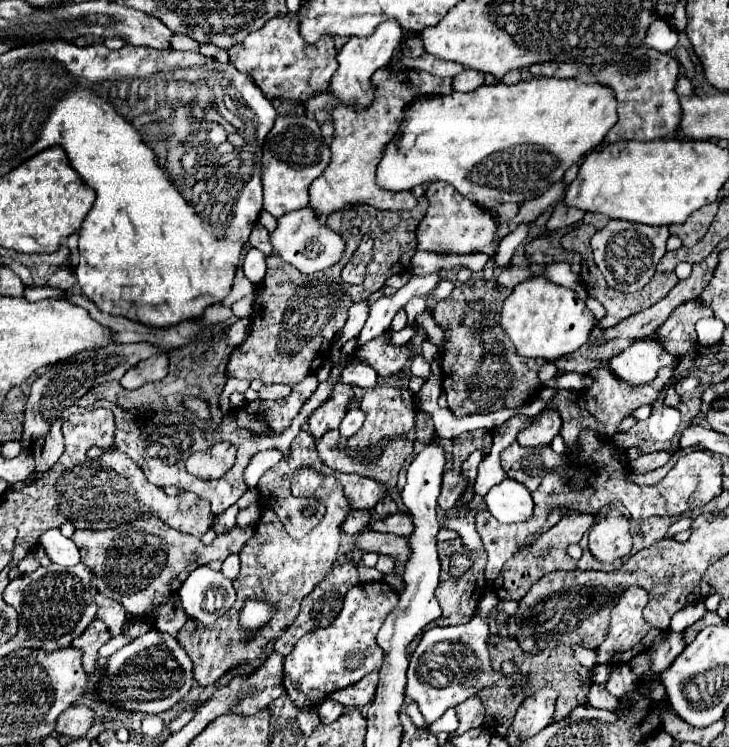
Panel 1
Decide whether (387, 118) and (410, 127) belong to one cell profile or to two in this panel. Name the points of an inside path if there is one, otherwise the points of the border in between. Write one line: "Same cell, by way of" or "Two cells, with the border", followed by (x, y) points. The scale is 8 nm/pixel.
Two cells, with the border (403, 119), (393, 141), (389, 142), (388, 147), (385, 148), (383, 157), (378, 163), (377, 173)

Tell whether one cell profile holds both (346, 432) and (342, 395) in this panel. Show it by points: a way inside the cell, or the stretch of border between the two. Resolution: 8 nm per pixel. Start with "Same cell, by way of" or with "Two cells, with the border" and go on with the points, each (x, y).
Two cells, with the border (338, 429), (340, 428), (343, 418), (346, 416), (347, 410), (353, 405)

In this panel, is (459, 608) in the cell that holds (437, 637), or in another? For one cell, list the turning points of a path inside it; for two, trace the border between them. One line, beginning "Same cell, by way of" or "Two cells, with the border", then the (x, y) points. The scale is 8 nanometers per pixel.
Two cells, with the border (423, 633), (427, 632), (429, 628), (433, 628), (435, 626), (461, 626), (463, 624), (466, 624), (467, 622), (470, 622), (475, 615)

